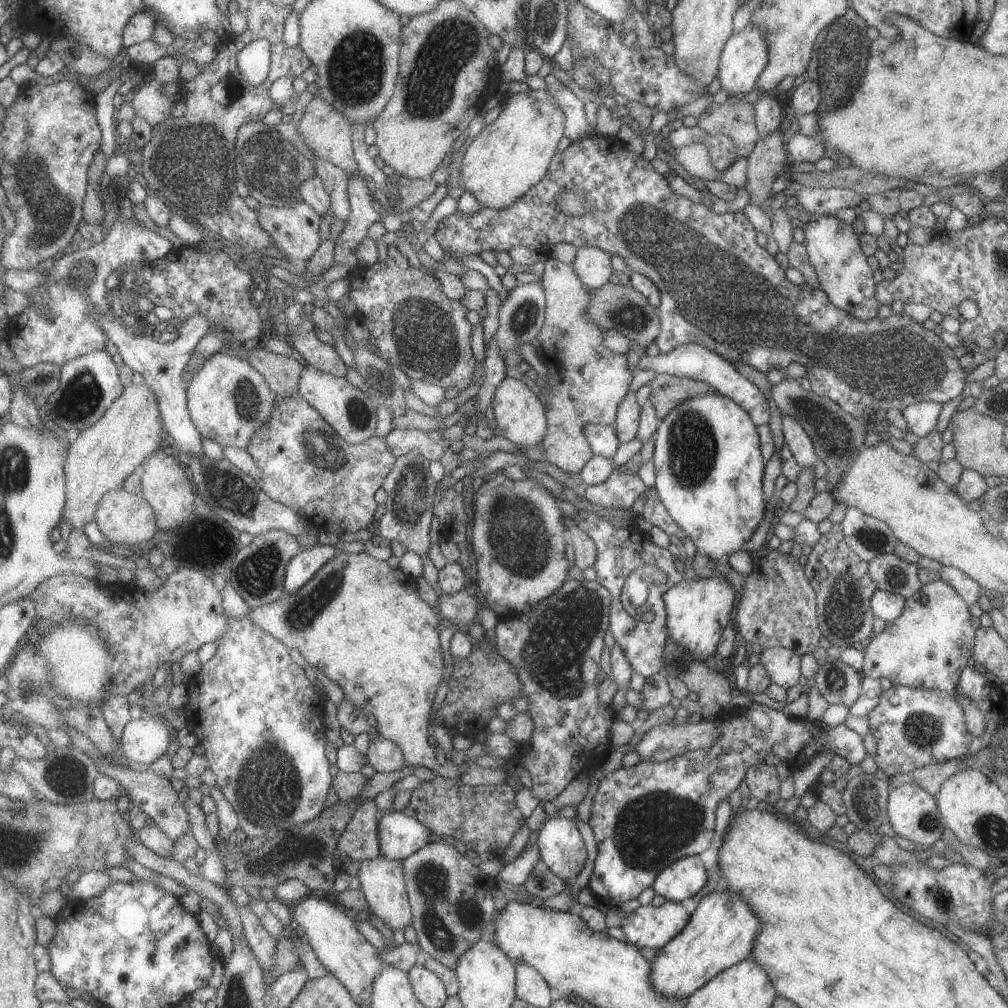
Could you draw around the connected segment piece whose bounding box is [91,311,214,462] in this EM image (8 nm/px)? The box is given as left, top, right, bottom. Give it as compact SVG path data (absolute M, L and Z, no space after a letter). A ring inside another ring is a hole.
M94 311L91 316L93 315L107 331L108 338L119 348L119 354L122 356L123 362L133 371L141 373L145 382L158 396L165 430L175 440L174 446L187 456L193 455L195 458L199 458L201 462L203 452L205 452L203 450L203 440L201 440L203 436L194 423L188 407L188 384L185 383L184 373L200 340L214 329L213 322L202 314L196 314L189 320L182 322L179 336L173 342L161 343L152 337L131 334L123 321L113 316L109 311L105 315Z

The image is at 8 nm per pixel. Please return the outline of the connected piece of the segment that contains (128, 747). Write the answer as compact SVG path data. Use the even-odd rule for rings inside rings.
M144 715L129 722L124 728L122 752L129 761L148 766L167 754L172 736L168 725L155 716Z

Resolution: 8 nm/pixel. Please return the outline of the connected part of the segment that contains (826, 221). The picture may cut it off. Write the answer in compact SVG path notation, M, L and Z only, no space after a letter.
M811 214L809 215L809 222L805 224L803 244L808 254L808 261L814 268L815 276L818 278L820 289L827 295L829 302L857 320L866 321L875 317L879 304L874 297L876 284L871 276L873 271L867 264L867 257L861 252L858 236L851 229L851 225L843 223L834 214Z

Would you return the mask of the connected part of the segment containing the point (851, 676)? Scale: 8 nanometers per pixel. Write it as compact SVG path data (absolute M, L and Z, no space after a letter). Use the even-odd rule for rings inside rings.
M827 658L810 683L829 705L849 708L859 698L861 680L861 674L839 658Z

